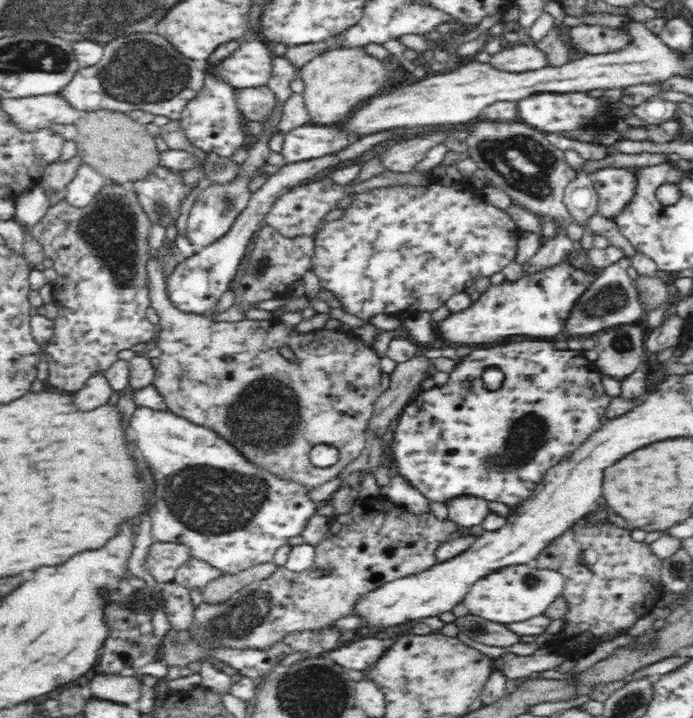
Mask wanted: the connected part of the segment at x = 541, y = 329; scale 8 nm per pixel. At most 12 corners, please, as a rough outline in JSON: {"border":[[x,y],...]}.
{"border":[[567,257],[438,324],[454,343],[554,338],[600,270]]}

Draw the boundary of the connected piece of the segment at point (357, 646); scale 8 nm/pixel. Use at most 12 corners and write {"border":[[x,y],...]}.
{"border":[[364,638],[332,650],[342,668],[364,672],[392,640]]}

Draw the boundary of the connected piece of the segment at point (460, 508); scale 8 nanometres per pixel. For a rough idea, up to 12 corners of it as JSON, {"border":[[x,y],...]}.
{"border":[[470,496],[446,504],[449,520],[468,530],[493,513]]}

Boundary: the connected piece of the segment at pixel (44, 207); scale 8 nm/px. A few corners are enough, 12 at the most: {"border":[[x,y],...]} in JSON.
{"border":[[34,185],[17,199],[15,216],[30,227],[50,210],[50,194]]}

